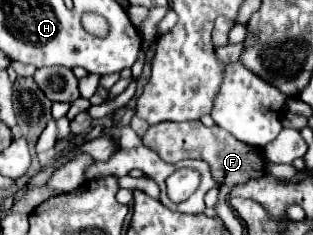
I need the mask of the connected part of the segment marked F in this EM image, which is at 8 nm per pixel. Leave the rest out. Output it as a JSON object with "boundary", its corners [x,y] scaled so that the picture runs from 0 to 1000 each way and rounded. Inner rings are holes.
{"boundary":[[[508,519],[463,562],[463,621],[508,655],[540,698],[559,698],[591,672],[655,681],[674,715],[674,740],[700,791],[757,791],[796,774],[802,757],[834,757],[847,732],[840,638],[764,604],[751,579],[700,536],[649,536],[642,519]]]}

